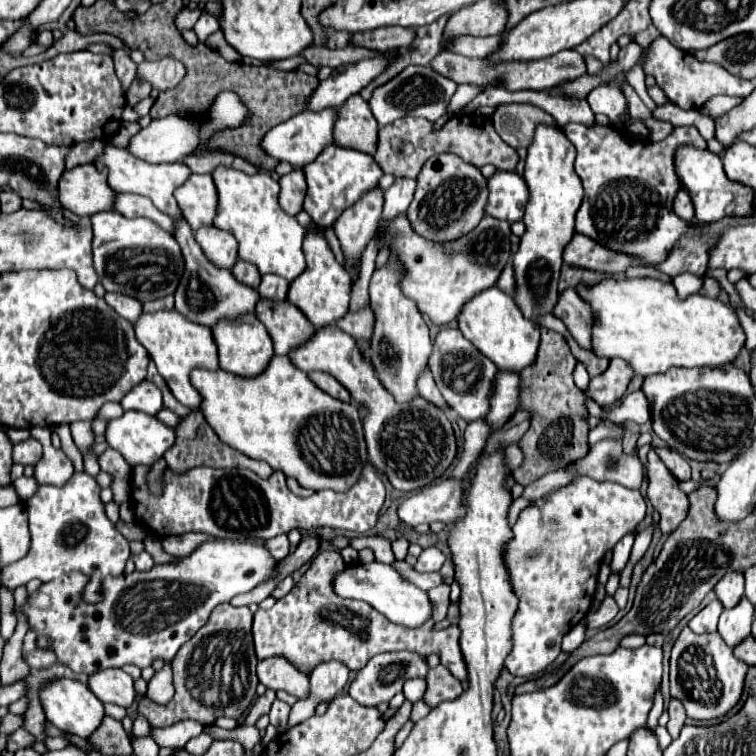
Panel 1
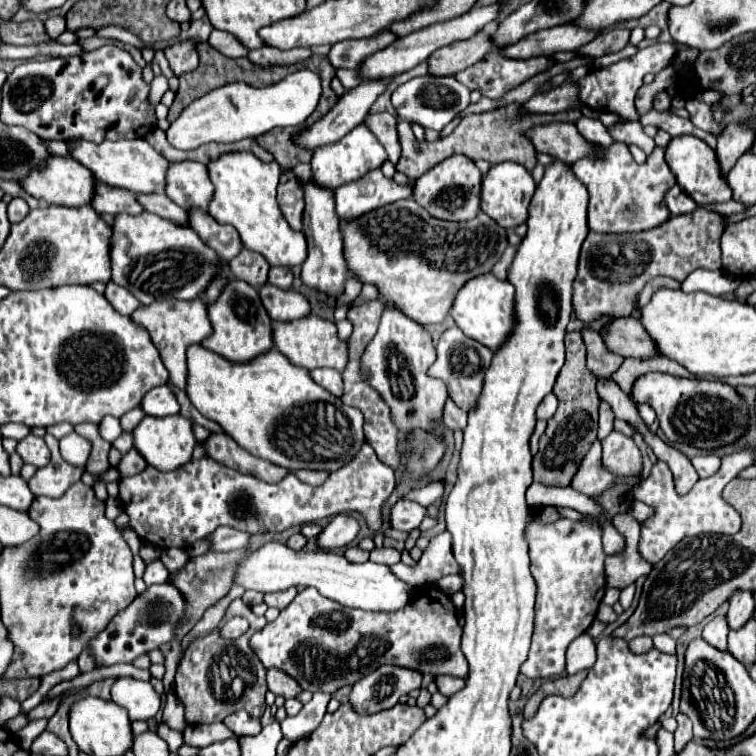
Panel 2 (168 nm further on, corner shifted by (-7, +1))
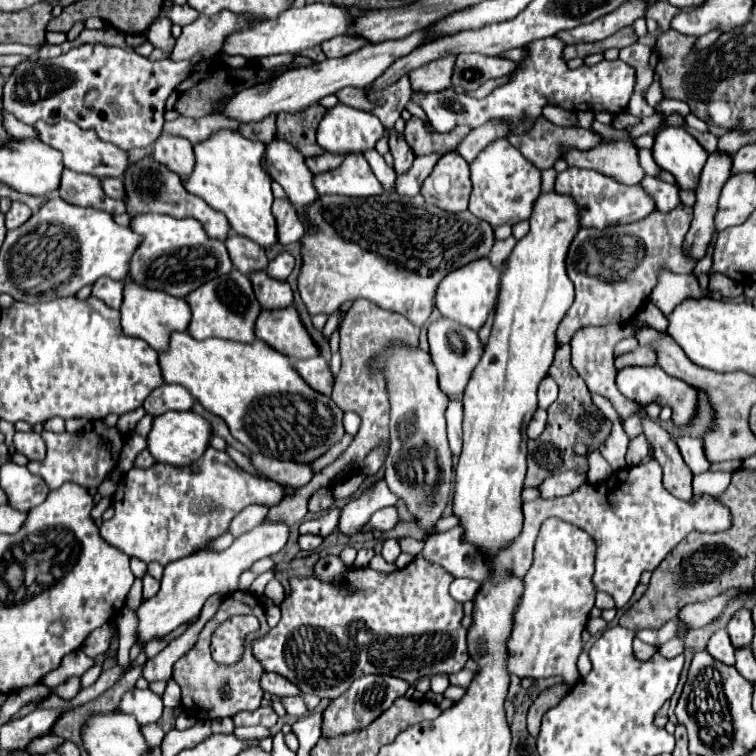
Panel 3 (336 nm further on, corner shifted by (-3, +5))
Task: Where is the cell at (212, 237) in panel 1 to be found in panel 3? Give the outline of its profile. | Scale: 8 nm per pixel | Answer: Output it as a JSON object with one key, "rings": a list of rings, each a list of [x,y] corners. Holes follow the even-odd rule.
{"rings":[[[146,155],[144,159],[128,165],[128,173],[124,173],[124,187],[126,187],[126,213],[130,217],[134,215],[144,215],[144,213],[164,213],[170,217],[194,217],[202,223],[202,227],[206,229],[208,237],[212,239],[220,239],[224,241],[230,233],[230,223],[224,217],[224,213],[208,207],[208,203],[204,203],[200,197],[190,195],[182,183],[180,177],[176,173],[172,173],[166,165],[160,165],[154,161],[152,155]]]}

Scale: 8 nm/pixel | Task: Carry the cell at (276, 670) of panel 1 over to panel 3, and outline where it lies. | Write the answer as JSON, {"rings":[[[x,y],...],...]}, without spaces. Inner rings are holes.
{"rings":[[[264,673],[260,679],[260,685],[266,693],[270,695],[278,695],[278,697],[286,697],[286,695],[298,695],[300,689],[290,683],[286,677],[280,677],[276,673]]]}

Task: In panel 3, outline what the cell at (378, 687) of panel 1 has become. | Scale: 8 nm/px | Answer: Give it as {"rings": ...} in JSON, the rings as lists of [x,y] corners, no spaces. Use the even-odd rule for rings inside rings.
{"rings":[[[364,675],[360,679],[356,679],[350,689],[340,695],[338,699],[334,699],[324,711],[322,711],[322,737],[324,739],[332,739],[344,733],[352,733],[358,729],[368,727],[376,717],[380,717],[398,697],[402,697],[408,691],[408,683],[396,677],[388,677],[388,675]]]}

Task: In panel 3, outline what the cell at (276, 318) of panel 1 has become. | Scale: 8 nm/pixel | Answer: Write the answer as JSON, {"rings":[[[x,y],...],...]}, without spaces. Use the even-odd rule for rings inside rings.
{"rings":[[[266,271],[250,273],[250,281],[262,309],[282,309],[292,305],[292,289],[286,281],[276,281]]]}

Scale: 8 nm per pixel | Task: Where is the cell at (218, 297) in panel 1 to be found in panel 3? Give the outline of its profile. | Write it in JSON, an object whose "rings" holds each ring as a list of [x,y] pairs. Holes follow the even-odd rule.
{"rings":[[[104,177],[104,179],[102,179],[102,185],[104,185],[104,193],[108,193],[108,197],[112,197],[112,199],[124,199],[122,179]]]}

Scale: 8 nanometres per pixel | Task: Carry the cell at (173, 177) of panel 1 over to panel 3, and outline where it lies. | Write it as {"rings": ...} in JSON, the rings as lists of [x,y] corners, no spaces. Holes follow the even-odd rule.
{"rings":[[[38,121],[34,125],[34,129],[38,131],[38,137],[42,143],[46,143],[62,153],[62,163],[66,169],[72,169],[78,173],[88,173],[88,175],[94,175],[100,179],[102,177],[122,177],[126,171],[126,165],[128,165],[126,151],[118,149],[112,143],[100,141],[94,131],[84,131],[74,121],[60,121],[56,125],[48,125],[44,121]]]}

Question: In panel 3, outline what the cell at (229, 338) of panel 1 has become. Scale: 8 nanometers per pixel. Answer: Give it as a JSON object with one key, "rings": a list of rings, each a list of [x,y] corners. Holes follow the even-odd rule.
{"rings":[[[232,269],[228,275],[220,275],[206,285],[200,285],[200,289],[194,289],[192,295],[186,297],[188,307],[192,311],[188,333],[194,339],[208,339],[208,337],[220,337],[230,341],[242,341],[250,343],[254,341],[254,323],[260,313],[260,303],[254,297],[250,279],[236,269]]]}

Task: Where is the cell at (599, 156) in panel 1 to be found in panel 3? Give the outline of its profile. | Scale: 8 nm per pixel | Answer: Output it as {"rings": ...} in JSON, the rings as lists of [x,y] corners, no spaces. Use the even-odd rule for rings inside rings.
{"rings":[[[568,167],[564,173],[558,173],[556,193],[570,195],[576,201],[578,213],[580,213],[580,227],[604,229],[604,227],[622,225],[622,223],[634,223],[644,219],[656,209],[654,201],[644,193],[640,185],[634,185],[634,187],[620,185],[606,175],[600,175],[588,169],[576,169],[576,167]]]}

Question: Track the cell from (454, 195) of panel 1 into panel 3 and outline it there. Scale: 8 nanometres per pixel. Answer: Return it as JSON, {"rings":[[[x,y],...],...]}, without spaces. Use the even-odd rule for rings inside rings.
{"rings":[[[446,153],[440,157],[422,187],[424,199],[448,213],[466,211],[470,191],[470,169],[458,153]]]}

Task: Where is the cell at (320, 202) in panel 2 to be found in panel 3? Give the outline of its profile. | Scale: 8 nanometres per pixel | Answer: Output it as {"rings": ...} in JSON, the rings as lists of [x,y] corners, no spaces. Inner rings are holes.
{"rings":[[[274,137],[270,143],[266,143],[262,165],[272,181],[282,185],[298,213],[302,213],[306,205],[316,201],[318,193],[312,185],[312,173],[306,167],[302,153],[298,153],[294,145]]]}

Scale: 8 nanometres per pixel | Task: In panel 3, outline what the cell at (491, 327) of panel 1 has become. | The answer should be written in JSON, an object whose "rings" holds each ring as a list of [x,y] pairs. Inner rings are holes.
{"rings":[[[482,257],[480,261],[470,261],[468,265],[454,269],[444,277],[444,281],[440,281],[434,297],[434,307],[442,313],[442,317],[448,317],[478,331],[488,319],[492,307],[496,305],[498,285],[500,285],[500,269],[492,267],[488,257]]]}

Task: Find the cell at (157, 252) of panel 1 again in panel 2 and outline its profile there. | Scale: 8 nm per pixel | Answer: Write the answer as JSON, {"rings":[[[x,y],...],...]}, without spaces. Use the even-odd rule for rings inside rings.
{"rings":[[[148,211],[140,215],[116,213],[110,237],[112,281],[134,293],[142,305],[164,299],[196,299],[216,273],[216,253],[190,227],[178,227]]]}

